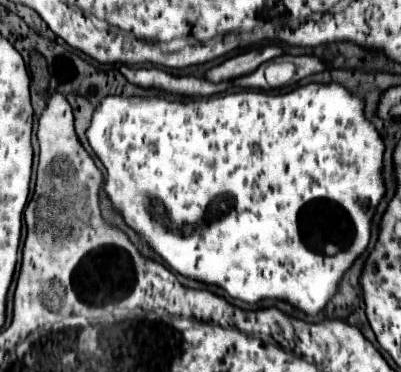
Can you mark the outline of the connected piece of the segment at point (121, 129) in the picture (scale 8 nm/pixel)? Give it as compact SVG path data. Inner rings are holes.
M310 83L298 87L290 93L270 94L261 90L242 90L240 93L226 93L218 97L192 99L192 101L166 101L158 97L140 99L140 97L116 97L108 95L96 107L92 123L86 131L90 147L104 163L108 175L104 181L104 191L112 199L116 213L120 213L126 223L148 241L148 245L180 275L186 275L196 281L208 281L226 291L228 297L244 299L246 303L256 303L262 299L284 299L290 305L298 307L306 315L316 315L322 311L352 261L364 253L370 243L370 221L376 205L384 195L382 183L382 153L384 143L376 133L372 123L366 123L362 115L362 99L352 95L338 83L318 85Z

